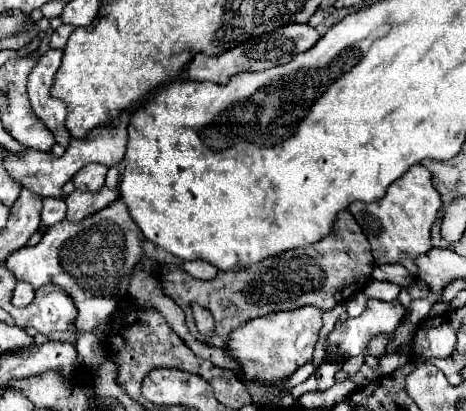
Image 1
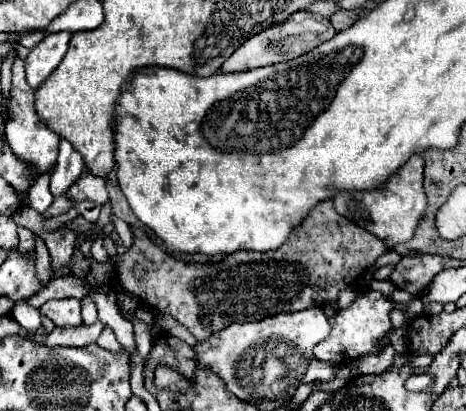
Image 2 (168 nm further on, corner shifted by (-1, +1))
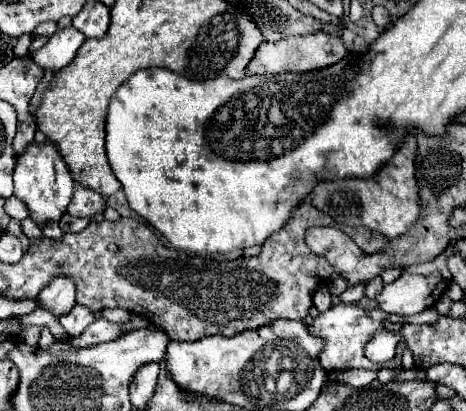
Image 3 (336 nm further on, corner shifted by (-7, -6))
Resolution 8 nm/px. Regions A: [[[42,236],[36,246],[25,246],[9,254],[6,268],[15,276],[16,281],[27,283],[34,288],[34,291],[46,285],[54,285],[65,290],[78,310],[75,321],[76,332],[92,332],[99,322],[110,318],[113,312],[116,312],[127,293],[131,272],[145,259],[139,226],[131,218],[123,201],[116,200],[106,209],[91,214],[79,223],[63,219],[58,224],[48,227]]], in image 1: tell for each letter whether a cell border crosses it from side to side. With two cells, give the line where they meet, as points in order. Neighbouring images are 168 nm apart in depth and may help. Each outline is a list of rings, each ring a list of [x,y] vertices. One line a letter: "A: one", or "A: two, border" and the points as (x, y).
A: one

